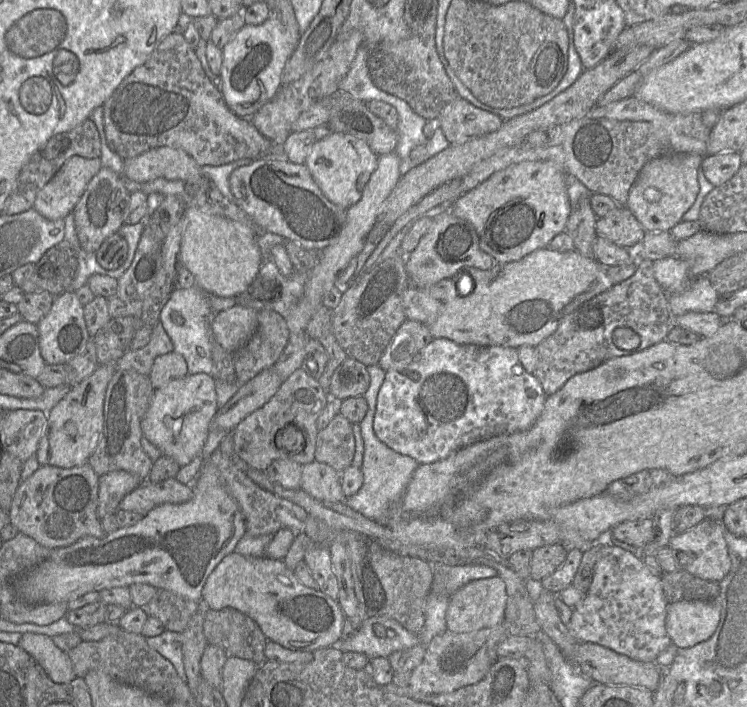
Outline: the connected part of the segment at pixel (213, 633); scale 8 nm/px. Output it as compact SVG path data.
M233 608L204 609L203 632L208 645L220 647L228 657L238 657L261 665L266 661L264 649L268 639L258 624L247 615Z

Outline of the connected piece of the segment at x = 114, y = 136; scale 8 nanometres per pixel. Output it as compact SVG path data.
M173 32L169 35L167 35L161 42L160 44L154 49L154 51L152 52L152 54L150 55L150 57L147 59L147 61L138 66L137 68L135 68L130 74L129 76L127 76L121 83L120 85L114 90L114 92L111 94L111 96L104 102L103 105L103 111L104 111L104 132L105 132L105 137L106 137L106 141L107 141L107 145L109 147L109 149L116 153L117 155L119 155L123 160L126 159L131 159L134 158L144 152L147 152L151 149L154 148L158 148L158 147L162 147L162 146L167 146L167 147L171 147L171 148L175 148L175 149L181 149L183 151L185 151L187 154L189 154L198 165L203 166L203 165L211 165L211 166L220 166L220 165L224 165L224 164L228 164L231 162L234 162L236 160L240 160L240 159L258 159L264 156L268 156L269 153L271 152L271 150L275 147L275 146L282 146L282 145L274 145L269 139L267 139L264 135L262 135L252 124L249 120L244 119L244 118L240 118L238 117L236 114L234 114L226 105L222 93L219 89L219 86L217 86L216 84L214 84L206 75L204 69L202 68L201 62L199 61L197 55L196 55L196 51L195 49L193 49L190 44L186 41L186 39L184 38L184 35Z

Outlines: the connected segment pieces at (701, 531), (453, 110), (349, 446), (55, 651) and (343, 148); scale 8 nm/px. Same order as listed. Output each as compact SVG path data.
M705 519L683 533L673 534L668 546L675 551L677 559L679 551L686 552L691 557L691 562L682 566L683 569L701 579L719 583L731 569L724 527L721 522Z
M460 97L444 108L438 121L450 144L494 132L504 122L500 116L477 108Z
M339 413L324 429L318 431L315 461L327 464L341 474L352 466L354 453L352 424Z
M32 632L21 633L18 646L31 655L52 681L69 683L77 676L68 653L52 641L52 637Z
M334 132L313 145L305 166L325 197L333 204L348 209L360 200L364 187L377 167L378 159L379 156L364 140Z

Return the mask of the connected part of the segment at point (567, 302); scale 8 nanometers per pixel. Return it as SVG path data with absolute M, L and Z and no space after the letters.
M549 246L538 249L518 261L508 262L504 264L496 264L488 270L481 270L473 267L464 267L456 272L452 277L453 296L443 302L443 308L438 317L427 325L433 338L446 338L455 343L462 345L476 345L476 346L503 346L511 348L520 348L524 345L536 347L544 339L553 334L561 320L573 312L584 302L592 299L593 297L607 291L614 284L607 274L607 269L601 265L595 258L588 258L581 255L578 251L559 252L551 249Z

